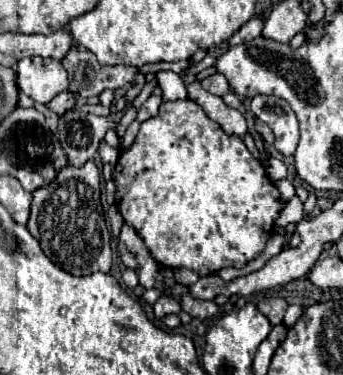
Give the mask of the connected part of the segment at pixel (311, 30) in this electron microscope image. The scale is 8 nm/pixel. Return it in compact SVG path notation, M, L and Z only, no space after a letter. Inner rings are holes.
M307 20L307 26L305 26L303 34L305 34L305 40L309 40L309 42L317 42L317 40L321 40L321 38L325 36L325 22L319 20L317 24L311 24L311 22Z

